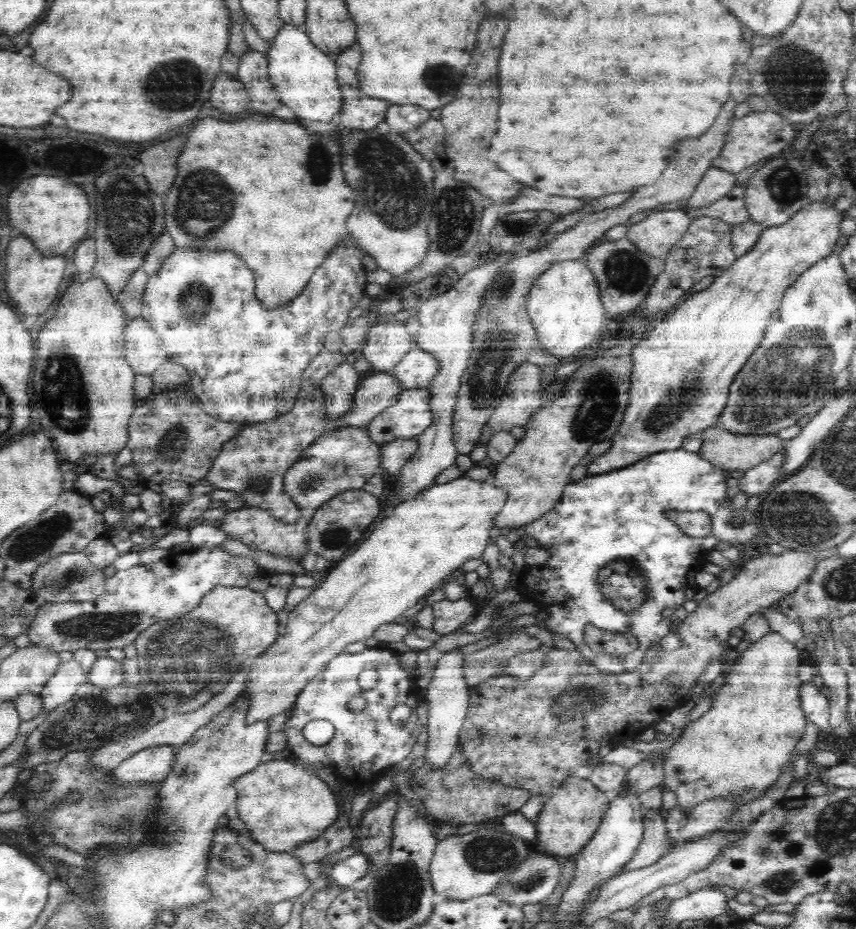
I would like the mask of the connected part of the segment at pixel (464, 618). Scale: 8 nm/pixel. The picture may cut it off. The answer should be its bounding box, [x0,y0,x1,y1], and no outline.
[432,598,474,636]

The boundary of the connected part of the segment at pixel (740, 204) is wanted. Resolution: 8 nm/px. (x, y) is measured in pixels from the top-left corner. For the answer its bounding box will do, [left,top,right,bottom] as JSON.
[684,182,751,228]

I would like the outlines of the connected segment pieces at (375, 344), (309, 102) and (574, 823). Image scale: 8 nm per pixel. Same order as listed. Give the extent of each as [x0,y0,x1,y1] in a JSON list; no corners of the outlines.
[[359,318,414,372],[267,23,342,122],[535,775,614,859]]

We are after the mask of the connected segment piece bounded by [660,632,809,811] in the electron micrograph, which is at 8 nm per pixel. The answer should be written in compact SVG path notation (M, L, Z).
M768 632L764 638L752 643L746 652L742 652L714 698L714 710L702 716L698 722L686 726L686 730L665 754L664 780L660 786L676 794L678 807L687 811L708 799L729 799L748 791L763 791L774 786L782 775L780 769L790 760L809 722L800 704L799 690L803 684L798 678L800 658L795 644L783 638L779 632Z

